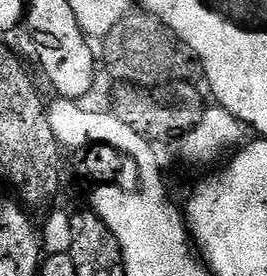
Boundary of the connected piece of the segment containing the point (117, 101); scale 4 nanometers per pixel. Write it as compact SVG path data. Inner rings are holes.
M192 81L162 84L160 88L142 88L136 84L122 82L114 86L116 88L111 92L110 111L114 112L117 118L121 118L126 126L133 126L137 134L152 142L171 140L174 136L176 138L186 136L197 126L207 109Z

